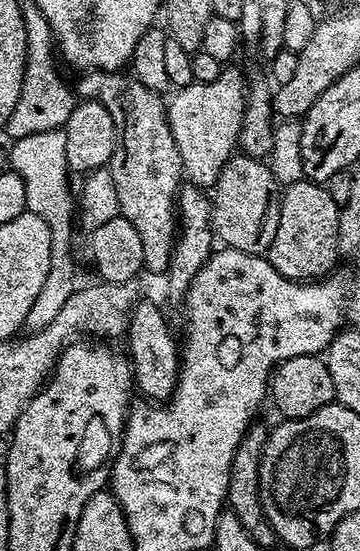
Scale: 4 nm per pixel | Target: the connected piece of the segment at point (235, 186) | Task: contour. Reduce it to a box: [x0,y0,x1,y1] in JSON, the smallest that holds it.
[210,156,281,254]

